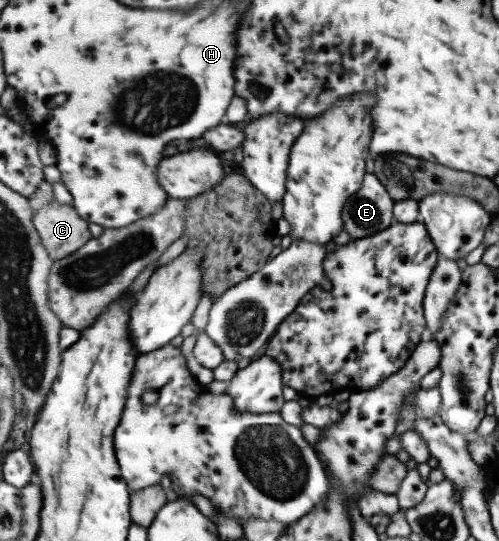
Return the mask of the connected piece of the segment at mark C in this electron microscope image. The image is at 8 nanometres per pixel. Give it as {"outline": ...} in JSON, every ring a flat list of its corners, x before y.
{"outline":[[56,200,35,212,34,225,55,261,77,252,93,239,89,221,79,216,76,207]]}

